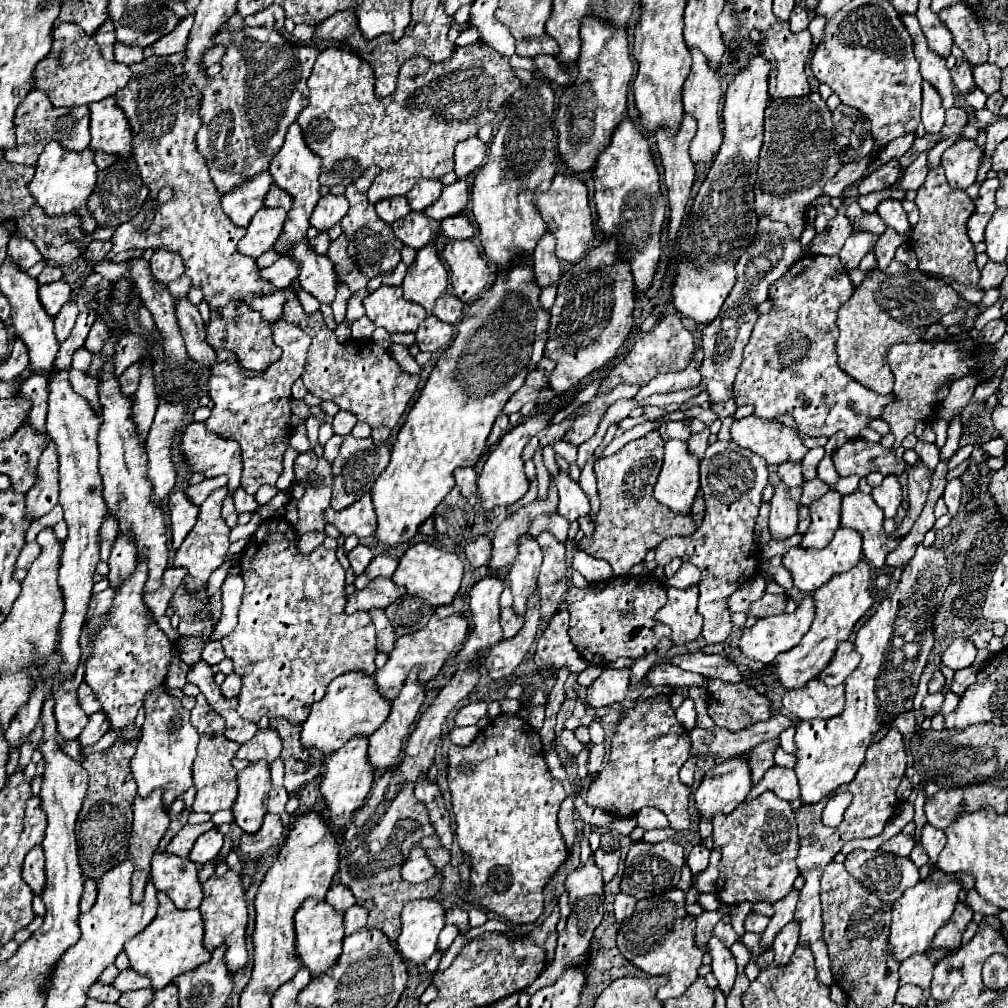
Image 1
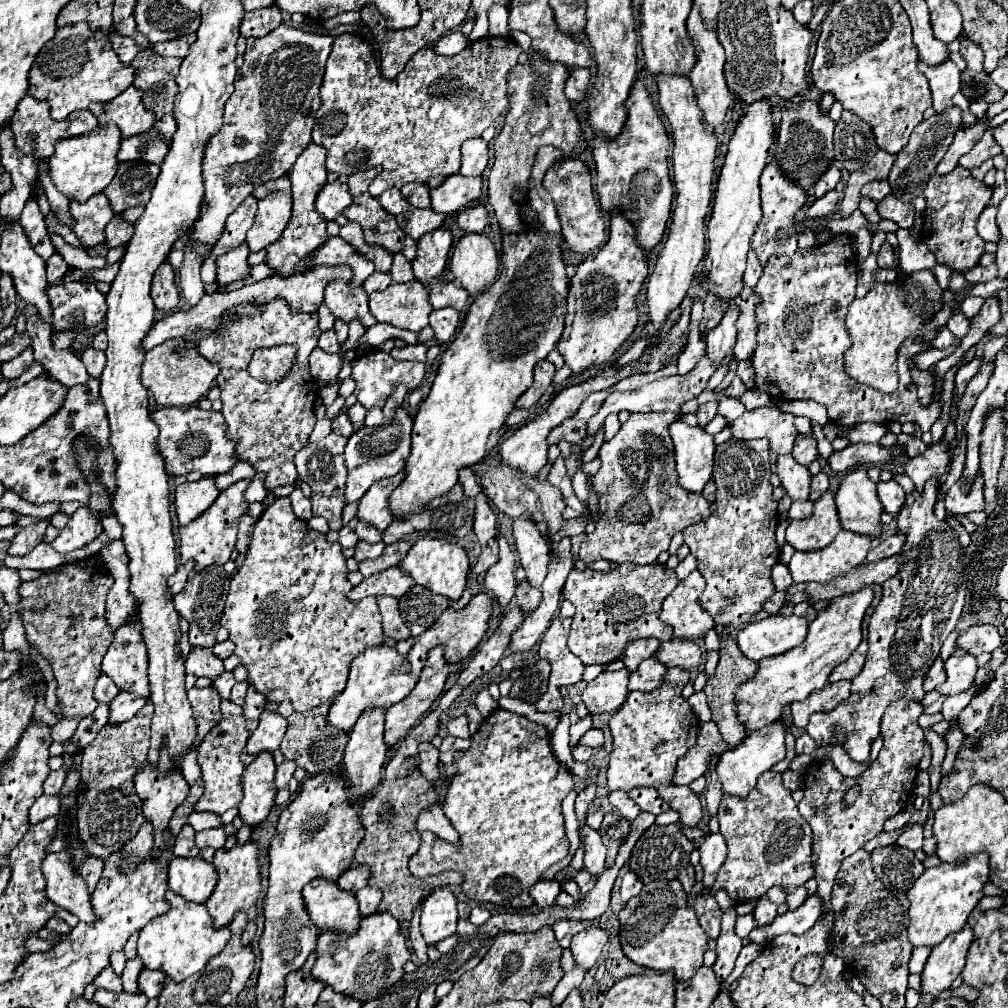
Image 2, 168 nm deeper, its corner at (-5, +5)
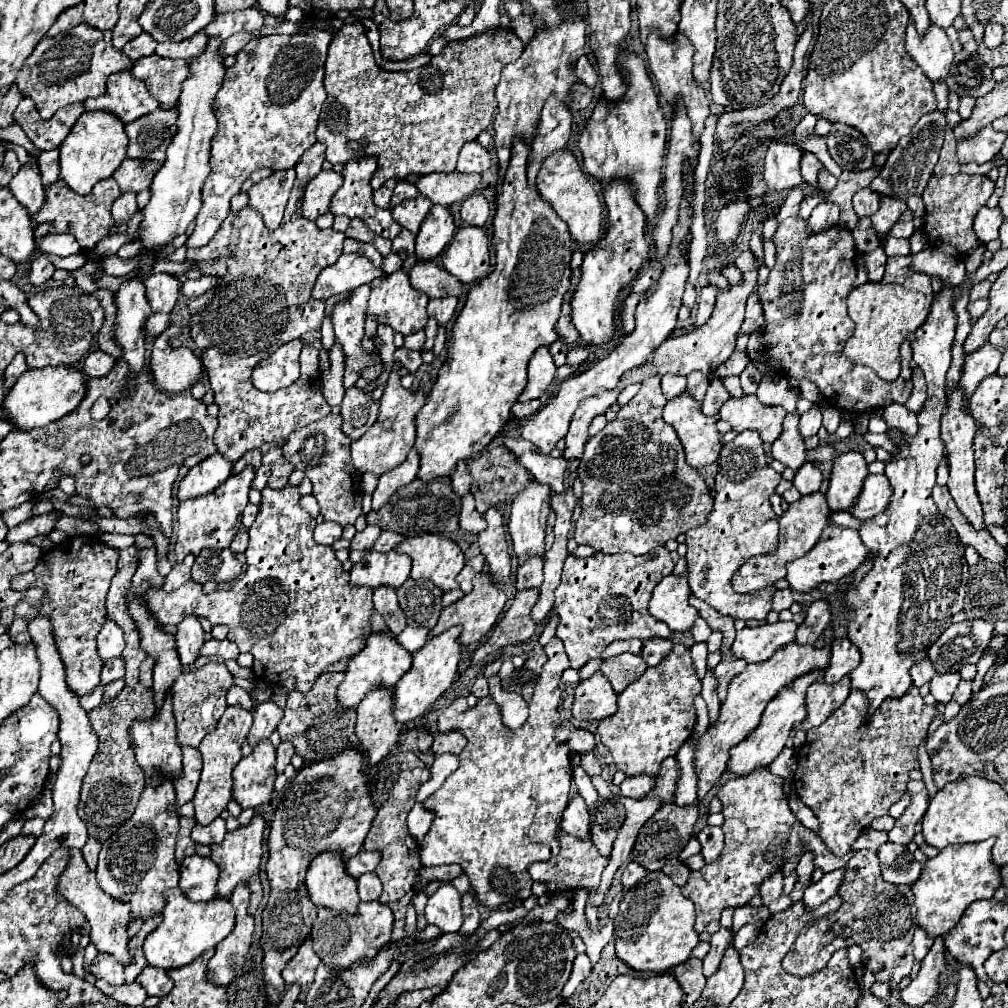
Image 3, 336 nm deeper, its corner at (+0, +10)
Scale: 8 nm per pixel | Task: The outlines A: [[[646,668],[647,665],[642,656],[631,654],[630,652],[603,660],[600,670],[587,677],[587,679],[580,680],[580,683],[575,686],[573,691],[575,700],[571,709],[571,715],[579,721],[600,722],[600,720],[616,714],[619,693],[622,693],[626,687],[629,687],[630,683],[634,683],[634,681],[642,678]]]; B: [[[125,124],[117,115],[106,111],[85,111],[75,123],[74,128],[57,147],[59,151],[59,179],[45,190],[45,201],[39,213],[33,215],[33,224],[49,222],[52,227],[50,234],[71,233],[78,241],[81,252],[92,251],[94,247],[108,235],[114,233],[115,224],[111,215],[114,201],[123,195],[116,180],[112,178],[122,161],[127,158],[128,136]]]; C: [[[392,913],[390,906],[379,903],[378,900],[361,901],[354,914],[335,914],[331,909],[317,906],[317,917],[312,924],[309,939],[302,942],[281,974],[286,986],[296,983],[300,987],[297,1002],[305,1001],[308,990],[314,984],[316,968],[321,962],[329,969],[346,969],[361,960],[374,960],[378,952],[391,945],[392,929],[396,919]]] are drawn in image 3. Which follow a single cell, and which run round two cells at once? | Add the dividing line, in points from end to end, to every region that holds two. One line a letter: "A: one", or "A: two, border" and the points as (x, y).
A: two, border (598, 670), (606, 677), (618, 694)
B: two, border (111, 178), (108, 177), (100, 180), (86, 194), (79, 194), (59, 179)
C: two, border (309, 938), (312, 943), (313, 952), (321, 961)

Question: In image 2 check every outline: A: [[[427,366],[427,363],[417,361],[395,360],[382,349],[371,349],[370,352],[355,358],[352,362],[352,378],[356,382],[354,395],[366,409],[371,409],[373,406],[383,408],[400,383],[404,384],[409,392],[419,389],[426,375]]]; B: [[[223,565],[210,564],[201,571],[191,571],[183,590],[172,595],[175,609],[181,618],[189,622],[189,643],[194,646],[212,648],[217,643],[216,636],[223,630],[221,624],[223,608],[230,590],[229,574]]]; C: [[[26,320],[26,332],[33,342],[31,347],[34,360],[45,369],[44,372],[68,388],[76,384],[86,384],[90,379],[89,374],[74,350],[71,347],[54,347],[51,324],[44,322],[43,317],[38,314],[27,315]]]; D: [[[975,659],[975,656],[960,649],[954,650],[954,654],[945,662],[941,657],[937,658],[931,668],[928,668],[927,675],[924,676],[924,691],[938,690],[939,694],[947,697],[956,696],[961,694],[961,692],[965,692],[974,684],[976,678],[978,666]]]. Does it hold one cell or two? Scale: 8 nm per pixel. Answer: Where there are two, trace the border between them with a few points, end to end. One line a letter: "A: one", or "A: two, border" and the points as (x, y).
A: one
B: one
C: one
D: two, border (944, 662), (945, 678), (936, 689)

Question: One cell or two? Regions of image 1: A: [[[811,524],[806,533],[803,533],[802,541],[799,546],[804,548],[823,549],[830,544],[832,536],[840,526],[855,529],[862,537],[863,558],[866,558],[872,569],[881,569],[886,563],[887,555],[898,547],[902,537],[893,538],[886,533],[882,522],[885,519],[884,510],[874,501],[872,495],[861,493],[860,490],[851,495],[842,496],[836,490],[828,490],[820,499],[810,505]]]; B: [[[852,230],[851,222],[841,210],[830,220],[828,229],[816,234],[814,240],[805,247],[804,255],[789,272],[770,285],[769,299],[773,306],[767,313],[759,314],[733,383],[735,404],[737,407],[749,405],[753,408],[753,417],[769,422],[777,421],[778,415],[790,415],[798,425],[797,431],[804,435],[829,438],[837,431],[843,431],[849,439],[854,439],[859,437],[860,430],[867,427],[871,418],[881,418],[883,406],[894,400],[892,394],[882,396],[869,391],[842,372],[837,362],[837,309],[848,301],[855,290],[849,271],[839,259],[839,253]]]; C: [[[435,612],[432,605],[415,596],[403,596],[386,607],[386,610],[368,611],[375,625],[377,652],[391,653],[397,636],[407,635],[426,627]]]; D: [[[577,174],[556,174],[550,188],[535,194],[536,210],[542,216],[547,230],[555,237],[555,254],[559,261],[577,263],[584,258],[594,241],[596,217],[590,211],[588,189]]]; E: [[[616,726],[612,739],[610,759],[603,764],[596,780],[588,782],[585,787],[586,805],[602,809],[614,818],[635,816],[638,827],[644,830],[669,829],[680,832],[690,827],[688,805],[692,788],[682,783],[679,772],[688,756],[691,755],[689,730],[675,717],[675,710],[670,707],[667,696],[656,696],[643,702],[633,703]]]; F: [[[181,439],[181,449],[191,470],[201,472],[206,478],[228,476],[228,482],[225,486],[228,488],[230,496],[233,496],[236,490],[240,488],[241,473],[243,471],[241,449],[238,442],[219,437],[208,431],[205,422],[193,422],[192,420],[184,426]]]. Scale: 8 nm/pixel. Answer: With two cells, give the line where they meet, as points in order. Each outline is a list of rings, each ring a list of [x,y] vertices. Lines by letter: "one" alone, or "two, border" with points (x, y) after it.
A: two, border (843, 496), (841, 499), (840, 525)
B: two, border (804, 253), (821, 253), (838, 255)
C: two, border (385, 610), (385, 616), (390, 621), (396, 636)
D: one
E: two, border (635, 816), (644, 806), (653, 806), (665, 815), (670, 827)
F: one

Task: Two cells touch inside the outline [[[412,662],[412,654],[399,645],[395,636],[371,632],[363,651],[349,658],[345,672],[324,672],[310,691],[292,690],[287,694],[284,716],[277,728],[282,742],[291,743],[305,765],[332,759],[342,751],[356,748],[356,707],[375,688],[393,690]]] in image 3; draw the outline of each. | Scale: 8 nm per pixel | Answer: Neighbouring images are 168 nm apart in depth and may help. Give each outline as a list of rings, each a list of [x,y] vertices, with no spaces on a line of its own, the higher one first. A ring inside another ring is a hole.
[[[372,633],[367,636],[366,647],[357,655],[349,658],[345,670],[345,679],[337,690],[337,701],[341,707],[356,709],[364,696],[375,688],[393,690],[396,682],[412,667],[412,654],[400,646],[395,636],[385,633]]]
[[[327,671],[316,679],[310,691],[301,693],[292,690],[287,694],[284,716],[277,731],[282,742],[289,742],[295,747],[296,755],[304,760],[305,765],[332,759],[342,751],[356,748],[356,710],[341,707],[337,701],[337,690],[344,679],[345,672]]]

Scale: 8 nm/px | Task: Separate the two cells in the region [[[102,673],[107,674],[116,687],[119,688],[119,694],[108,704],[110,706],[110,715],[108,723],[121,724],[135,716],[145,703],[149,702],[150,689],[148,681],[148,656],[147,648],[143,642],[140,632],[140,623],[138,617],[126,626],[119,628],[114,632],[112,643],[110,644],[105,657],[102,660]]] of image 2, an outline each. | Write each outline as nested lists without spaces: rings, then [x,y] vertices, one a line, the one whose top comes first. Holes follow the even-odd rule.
[[[137,616],[131,623],[114,632],[101,670],[115,682],[119,691],[150,697],[147,648],[141,637]]]
[[[119,691],[118,696],[108,704],[110,706],[108,723],[121,724],[131,719],[148,702],[148,697],[141,697],[130,691]]]

